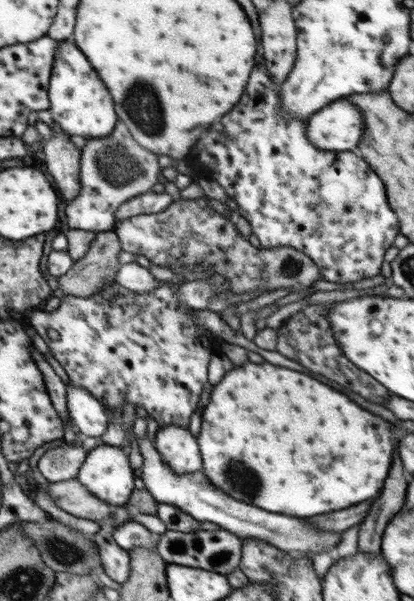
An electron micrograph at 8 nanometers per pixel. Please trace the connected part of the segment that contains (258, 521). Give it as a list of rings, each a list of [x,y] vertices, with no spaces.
[[[145,436],[143,439],[137,439],[137,442],[143,456],[141,478],[146,486],[144,489],[157,500],[157,503],[176,506],[191,515],[195,520],[212,522],[241,539],[253,537],[290,554],[313,555],[325,553],[328,548],[333,548],[341,540],[339,534],[335,534],[335,532],[317,532],[317,530],[305,526],[299,518],[281,516],[281,514],[273,514],[273,512],[263,512],[261,508],[255,508],[251,504],[243,504],[239,500],[233,500],[231,496],[227,496],[225,492],[219,490],[209,481],[201,471],[177,474],[161,459],[161,453],[155,448],[149,437]]]

